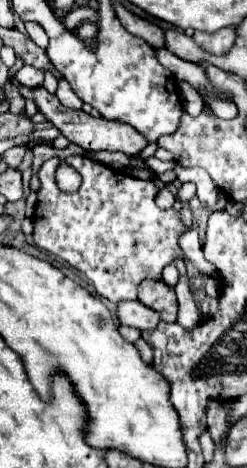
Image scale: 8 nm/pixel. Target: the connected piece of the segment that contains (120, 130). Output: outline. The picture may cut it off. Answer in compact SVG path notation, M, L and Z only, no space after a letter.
M20 86L18 88L20 94L24 98L30 98L36 102L38 110L62 132L62 136L66 136L72 144L78 144L82 146L84 150L92 150L92 152L98 152L98 150L108 150L108 152L124 152L126 156L136 156L140 154L148 140L144 140L144 136L140 136L140 132L136 132L132 126L128 124L122 124L122 122L116 122L116 120L104 120L104 118L94 118L90 114L86 114L84 110L70 110L70 108L64 108L58 98L54 94L50 94L46 88L24 88Z

